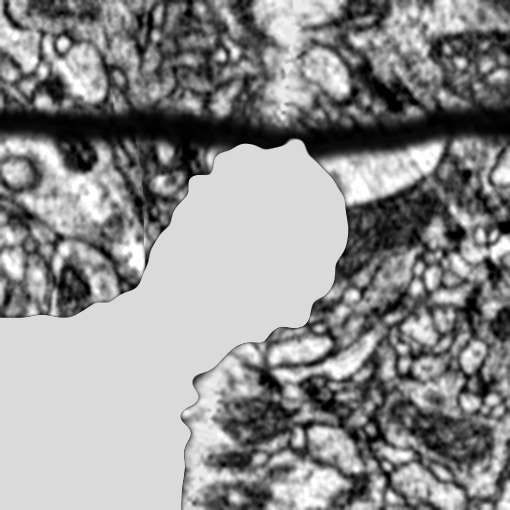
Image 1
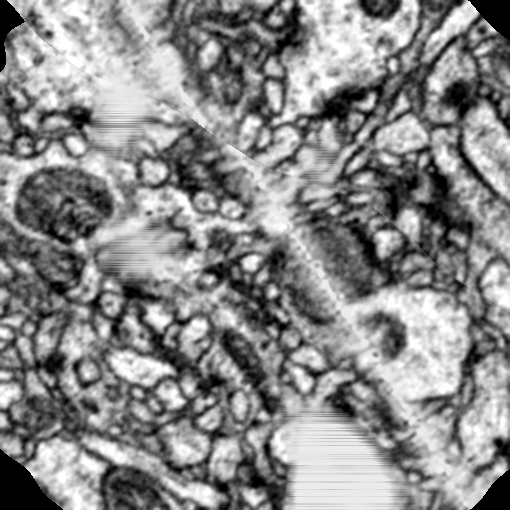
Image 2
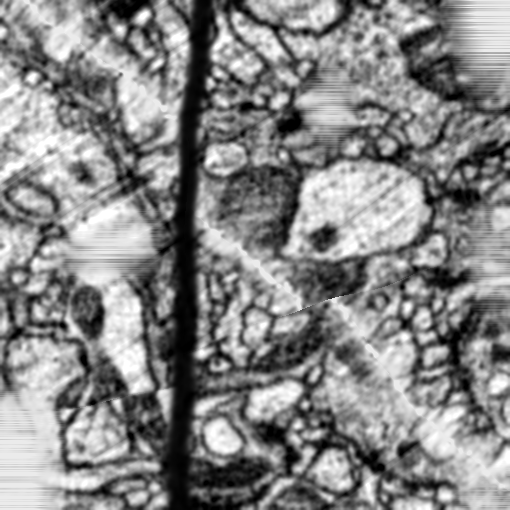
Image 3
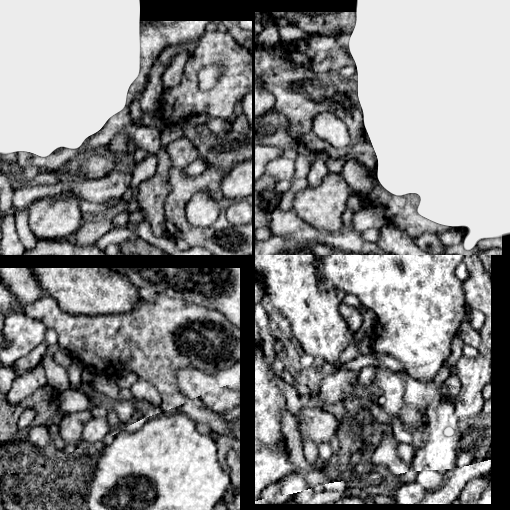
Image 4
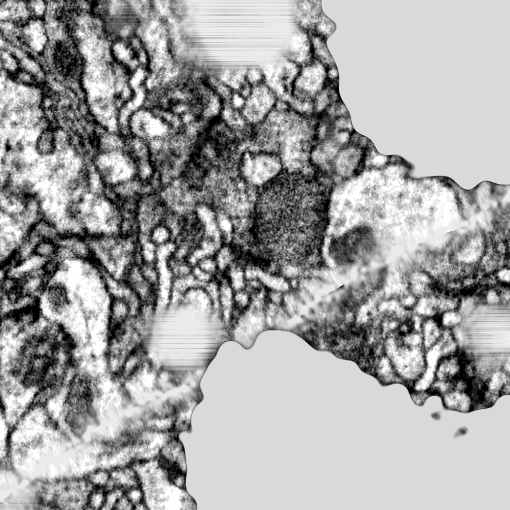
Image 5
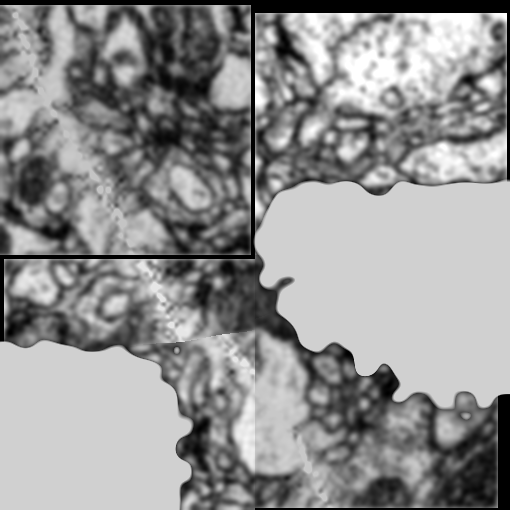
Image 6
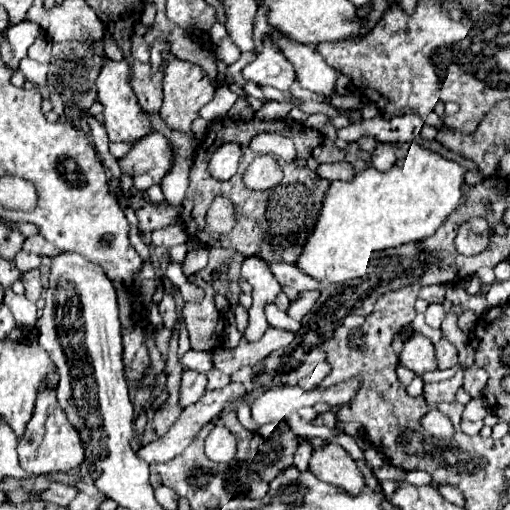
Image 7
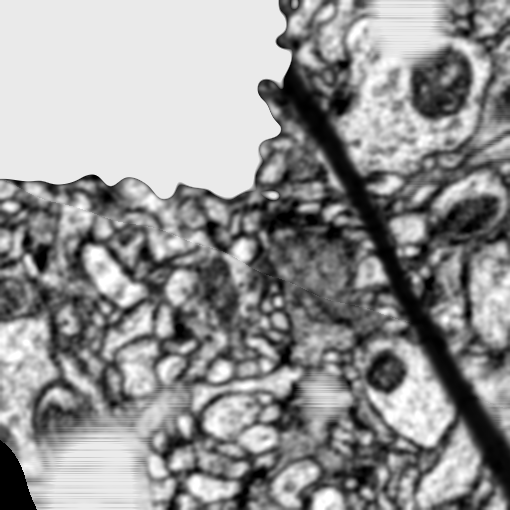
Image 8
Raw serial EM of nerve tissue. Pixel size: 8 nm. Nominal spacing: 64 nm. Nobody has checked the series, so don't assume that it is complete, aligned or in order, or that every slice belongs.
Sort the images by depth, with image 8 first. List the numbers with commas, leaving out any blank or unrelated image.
8, 2, 4, 6, 5, 3, 7, 1

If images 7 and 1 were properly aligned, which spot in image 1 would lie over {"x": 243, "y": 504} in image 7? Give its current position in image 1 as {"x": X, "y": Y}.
{"x": 236, "y": 475}

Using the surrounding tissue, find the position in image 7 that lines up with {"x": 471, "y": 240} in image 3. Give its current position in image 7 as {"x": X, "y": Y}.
{"x": 509, "y": 229}

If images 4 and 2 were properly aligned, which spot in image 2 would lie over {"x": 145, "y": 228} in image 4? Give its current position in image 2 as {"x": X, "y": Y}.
{"x": 37, "y": 340}

